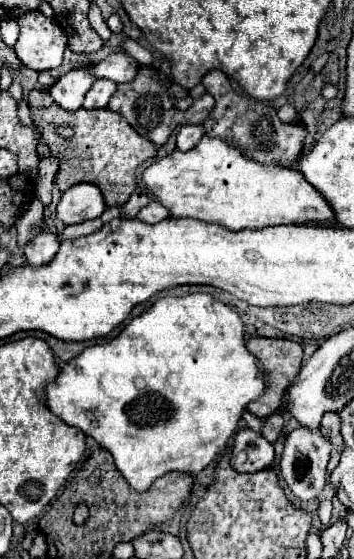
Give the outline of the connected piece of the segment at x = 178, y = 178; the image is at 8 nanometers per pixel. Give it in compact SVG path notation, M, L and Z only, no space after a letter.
M202 137L190 151L174 151L142 171L150 195L170 211L170 219L196 219L224 225L232 231L262 229L282 223L332 219L326 199L296 169L268 167L244 157L222 139Z

